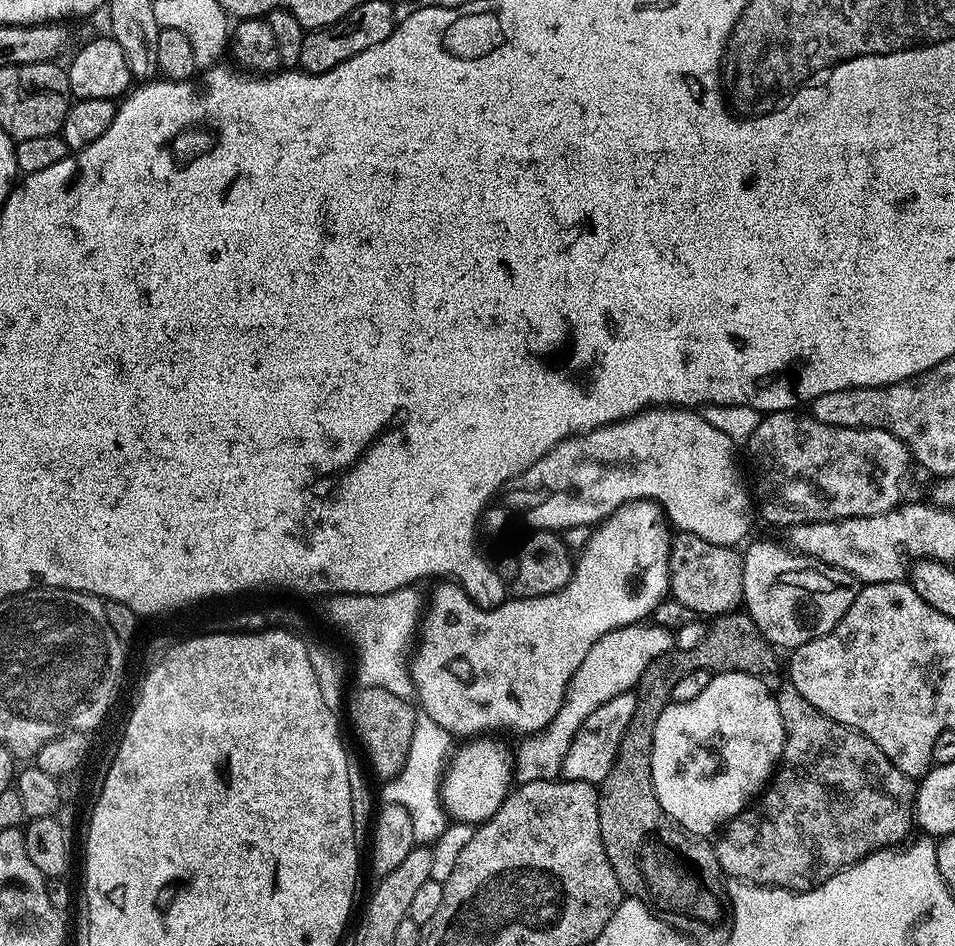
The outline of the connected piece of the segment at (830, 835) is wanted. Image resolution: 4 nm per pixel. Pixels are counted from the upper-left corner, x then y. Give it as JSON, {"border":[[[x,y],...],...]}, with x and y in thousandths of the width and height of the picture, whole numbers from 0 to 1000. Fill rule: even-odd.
{"border":[[[824,721],[818,723],[818,727],[814,726],[810,732],[815,742],[815,755],[819,755],[819,767],[821,768],[821,795],[817,799],[816,809],[806,828],[795,842],[796,855],[793,856],[792,864],[783,867],[784,859],[782,857],[774,858],[769,866],[758,872],[756,878],[749,885],[748,895],[752,915],[756,915],[759,927],[765,928],[768,931],[795,934],[802,939],[822,939],[831,944],[846,943],[850,939],[861,937],[869,928],[873,928],[873,924],[877,924],[883,918],[906,909],[913,901],[923,901],[925,896],[937,896],[946,893],[956,883],[956,881],[954,882],[955,875],[957,879],[959,829],[956,821],[945,818],[945,814],[940,814],[940,810],[936,810],[932,805],[932,801],[928,801],[928,797],[924,797],[924,793],[919,793],[919,789],[915,789],[915,784],[911,784],[911,780],[907,780],[901,774],[895,774],[892,770],[887,770],[884,765],[865,759],[865,755],[861,755],[852,746],[848,746],[848,742],[844,742],[844,738],[840,738],[840,734],[836,734],[836,729],[831,729],[829,723]]]}

